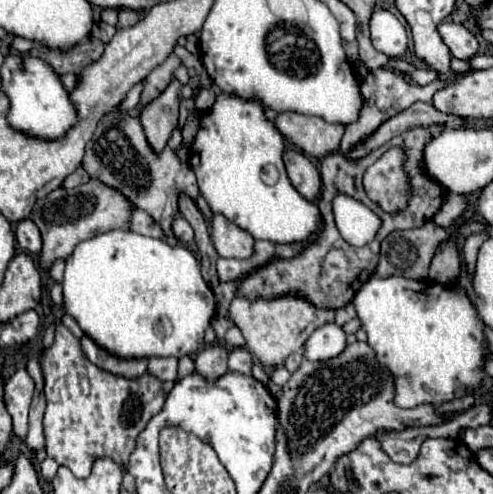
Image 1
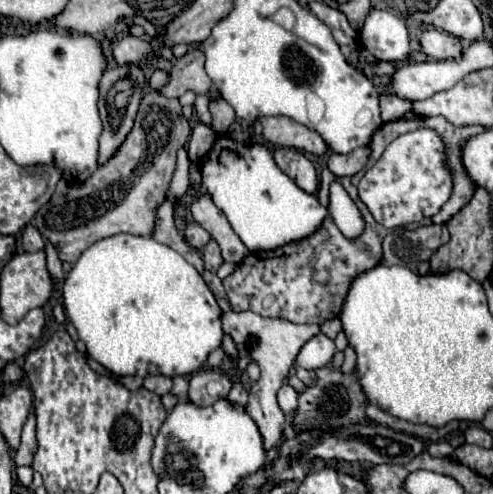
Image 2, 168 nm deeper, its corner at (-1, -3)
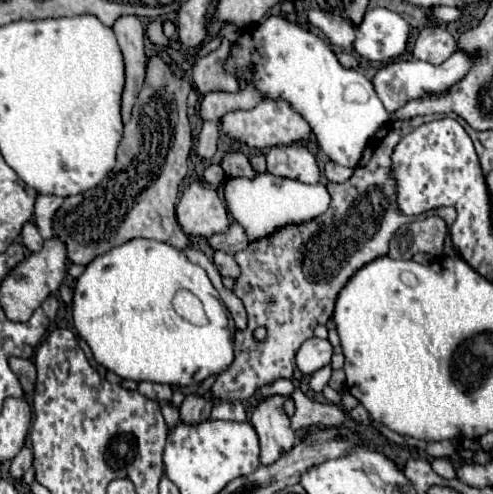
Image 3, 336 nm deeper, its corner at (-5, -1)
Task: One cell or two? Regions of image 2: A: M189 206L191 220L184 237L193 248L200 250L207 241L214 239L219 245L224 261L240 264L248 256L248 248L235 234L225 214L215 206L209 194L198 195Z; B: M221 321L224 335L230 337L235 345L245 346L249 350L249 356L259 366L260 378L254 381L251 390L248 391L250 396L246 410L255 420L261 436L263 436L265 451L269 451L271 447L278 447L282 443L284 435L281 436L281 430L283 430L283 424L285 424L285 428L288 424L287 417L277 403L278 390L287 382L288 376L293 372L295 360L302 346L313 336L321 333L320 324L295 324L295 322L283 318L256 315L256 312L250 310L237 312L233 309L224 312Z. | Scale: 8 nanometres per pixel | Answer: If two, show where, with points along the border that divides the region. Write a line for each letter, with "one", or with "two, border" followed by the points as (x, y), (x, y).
A: two, border (191, 220), (196, 221), (211, 238)
B: one

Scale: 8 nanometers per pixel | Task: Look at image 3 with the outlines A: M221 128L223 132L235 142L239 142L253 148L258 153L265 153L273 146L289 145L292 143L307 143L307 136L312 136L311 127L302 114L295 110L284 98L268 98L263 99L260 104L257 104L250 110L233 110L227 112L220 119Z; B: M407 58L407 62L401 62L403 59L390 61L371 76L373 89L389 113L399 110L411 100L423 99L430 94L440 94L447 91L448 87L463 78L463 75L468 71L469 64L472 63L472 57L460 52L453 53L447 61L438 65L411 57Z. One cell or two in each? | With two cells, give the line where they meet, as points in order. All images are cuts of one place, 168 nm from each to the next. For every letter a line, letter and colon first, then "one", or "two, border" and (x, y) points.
A: one
B: one

